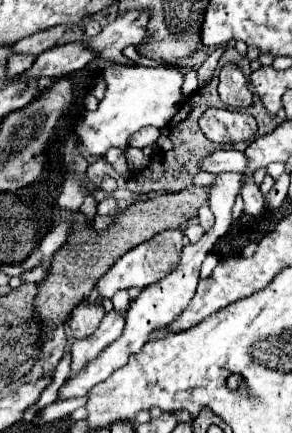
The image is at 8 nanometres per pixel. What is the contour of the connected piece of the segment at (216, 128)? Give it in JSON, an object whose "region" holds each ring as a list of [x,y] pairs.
{"region":[[[207,109],[199,117],[199,127],[205,137],[219,145],[237,145],[253,141],[257,135],[257,121],[253,115],[231,109]]]}

